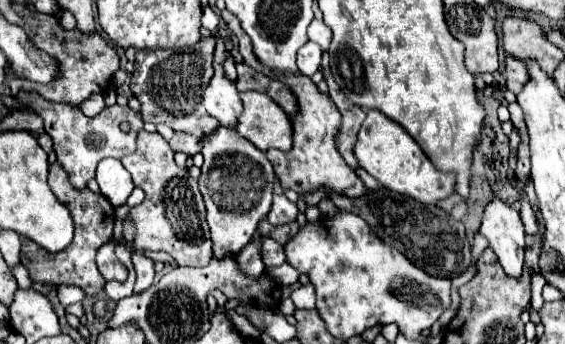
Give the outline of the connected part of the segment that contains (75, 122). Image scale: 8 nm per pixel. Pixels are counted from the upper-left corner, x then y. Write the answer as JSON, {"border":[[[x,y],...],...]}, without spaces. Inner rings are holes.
{"border":[[[20,93],[16,101],[44,119],[44,131],[52,137],[52,149],[56,151],[58,161],[66,169],[74,189],[86,189],[86,183],[94,179],[94,171],[102,159],[122,159],[124,155],[132,155],[136,151],[136,133],[142,129],[142,115],[132,111],[130,107],[112,105],[96,117],[86,117],[80,109],[42,101],[42,97],[38,97],[36,93]],[[122,123],[128,123],[130,131],[122,131]]]}

